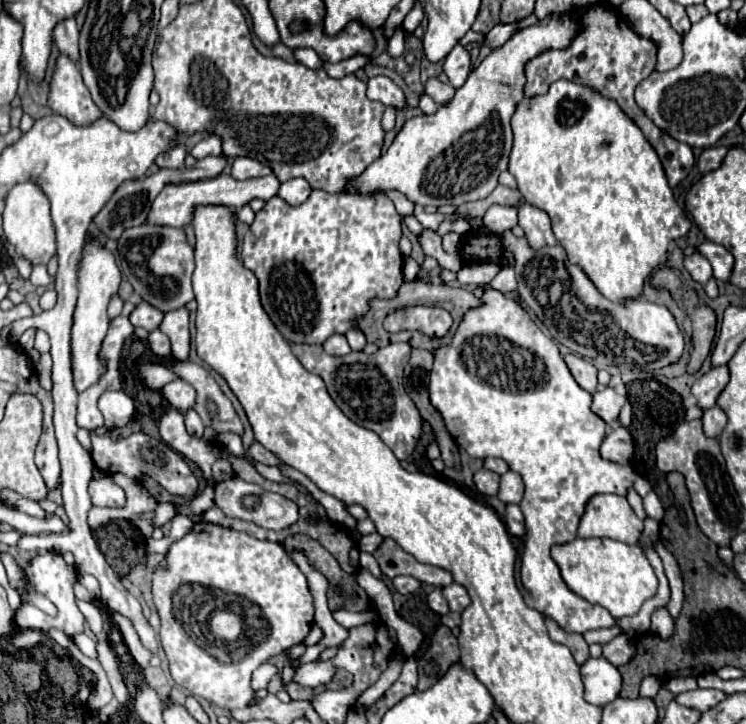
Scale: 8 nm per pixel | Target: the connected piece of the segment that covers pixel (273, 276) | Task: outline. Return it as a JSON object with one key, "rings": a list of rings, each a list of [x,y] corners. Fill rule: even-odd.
{"rings":[[[317,189],[297,207],[291,207],[277,195],[265,201],[263,209],[255,213],[255,221],[243,237],[241,259],[243,265],[259,279],[261,303],[281,335],[287,341],[325,343],[327,337],[347,333],[351,327],[357,327],[357,317],[369,309],[369,299],[395,297],[403,283],[403,257],[399,253],[401,235],[401,217],[391,199],[385,195],[331,195]]]}

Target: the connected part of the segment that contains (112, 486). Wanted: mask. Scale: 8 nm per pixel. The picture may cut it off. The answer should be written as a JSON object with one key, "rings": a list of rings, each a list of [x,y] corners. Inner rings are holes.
{"rings":[[[93,477],[89,481],[89,495],[97,507],[121,507],[125,505],[125,491],[109,477]]]}

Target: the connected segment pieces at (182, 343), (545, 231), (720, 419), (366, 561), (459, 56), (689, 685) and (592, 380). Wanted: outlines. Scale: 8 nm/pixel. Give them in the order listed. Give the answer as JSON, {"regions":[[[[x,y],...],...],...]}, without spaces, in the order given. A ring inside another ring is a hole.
{"regions":[[[[185,307],[167,311],[159,329],[171,339],[171,355],[177,361],[189,357],[189,311]]],[[[521,203],[517,207],[517,211],[519,211],[519,225],[523,227],[525,237],[531,247],[541,249],[545,245],[557,243],[557,239],[551,231],[551,219],[545,211],[541,211],[529,203]]],[[[717,405],[713,409],[707,409],[703,413],[701,421],[703,421],[703,431],[705,431],[707,437],[719,437],[721,431],[725,429],[725,425],[727,425],[727,417]]],[[[361,551],[359,553],[359,561],[361,561],[361,567],[365,567],[365,569],[369,569],[375,577],[383,577],[381,575],[381,571],[379,571],[379,565],[377,565],[377,561],[375,561],[375,557],[373,555],[369,555],[369,553],[365,553],[365,551]]],[[[455,45],[451,49],[451,53],[443,61],[443,71],[449,77],[453,87],[459,87],[465,83],[469,71],[471,71],[471,59],[469,59],[469,53],[465,51],[463,45]]],[[[673,677],[665,683],[665,689],[673,695],[677,693],[683,693],[683,691],[689,691],[689,689],[695,689],[697,687],[697,681],[695,677]]],[[[573,353],[565,355],[565,363],[567,363],[571,375],[575,377],[575,381],[585,391],[589,391],[589,393],[595,393],[597,391],[597,369],[591,363],[587,363],[585,359],[581,359],[581,357],[573,355]]]]}

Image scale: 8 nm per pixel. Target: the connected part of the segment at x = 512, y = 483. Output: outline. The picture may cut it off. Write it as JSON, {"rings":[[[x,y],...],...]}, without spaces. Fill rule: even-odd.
{"rings":[[[507,471],[505,475],[501,475],[501,485],[499,485],[499,495],[497,495],[503,503],[521,503],[523,499],[523,481],[517,473]]]}

